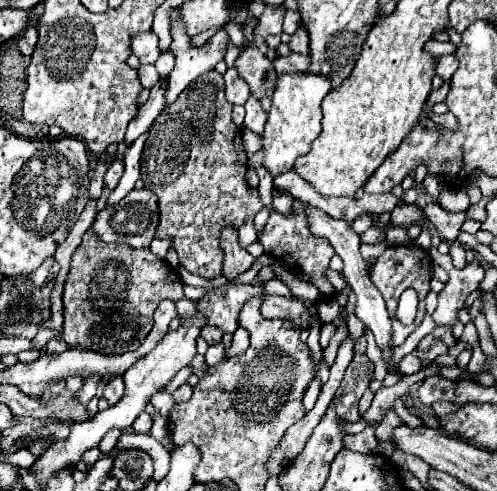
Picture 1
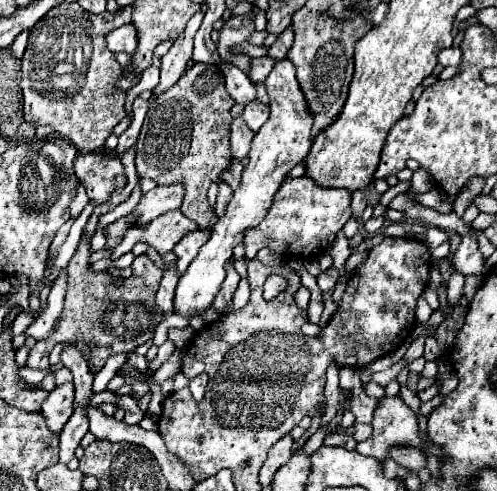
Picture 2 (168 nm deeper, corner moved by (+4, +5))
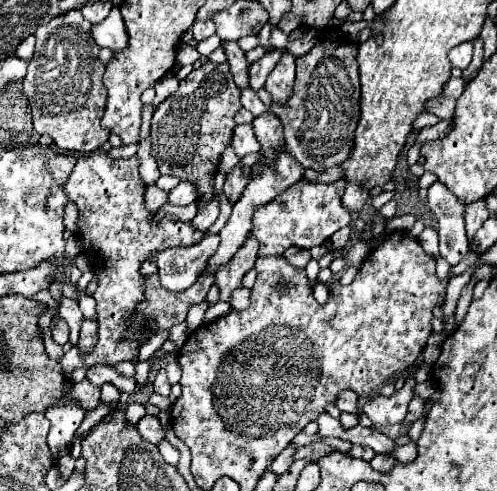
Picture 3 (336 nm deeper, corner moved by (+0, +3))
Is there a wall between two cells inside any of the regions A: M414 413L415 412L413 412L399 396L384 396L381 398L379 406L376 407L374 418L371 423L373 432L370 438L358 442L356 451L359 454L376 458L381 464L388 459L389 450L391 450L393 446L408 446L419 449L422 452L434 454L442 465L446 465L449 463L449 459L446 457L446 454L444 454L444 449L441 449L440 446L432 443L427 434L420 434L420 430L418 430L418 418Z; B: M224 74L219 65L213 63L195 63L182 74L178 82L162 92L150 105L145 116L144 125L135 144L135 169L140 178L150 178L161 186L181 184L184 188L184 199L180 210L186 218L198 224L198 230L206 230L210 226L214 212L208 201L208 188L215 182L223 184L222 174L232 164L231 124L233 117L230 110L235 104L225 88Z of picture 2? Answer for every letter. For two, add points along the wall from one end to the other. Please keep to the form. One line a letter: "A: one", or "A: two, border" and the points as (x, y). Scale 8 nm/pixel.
A: one
B: one

